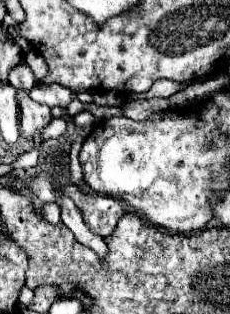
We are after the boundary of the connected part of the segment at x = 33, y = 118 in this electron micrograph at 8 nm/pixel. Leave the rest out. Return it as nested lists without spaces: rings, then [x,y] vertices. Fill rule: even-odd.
[[[18,91],[18,105],[20,105],[20,131],[24,139],[36,139],[44,131],[50,121],[50,107],[40,105],[30,99],[28,93]]]

